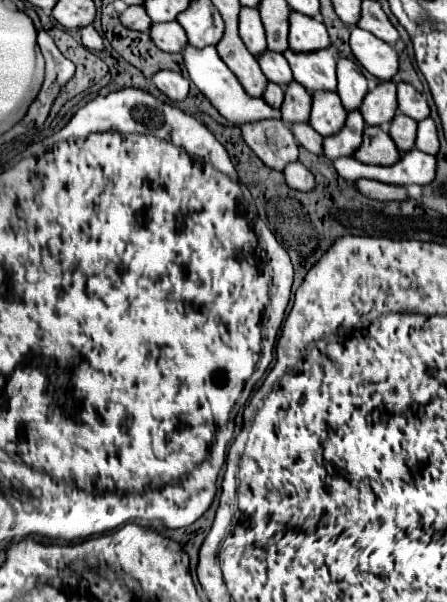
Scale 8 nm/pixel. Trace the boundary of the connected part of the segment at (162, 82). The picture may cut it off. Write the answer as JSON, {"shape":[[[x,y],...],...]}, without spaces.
{"shape":[[[159,70],[153,74],[151,80],[171,100],[183,100],[189,92],[189,80],[173,70]]]}

